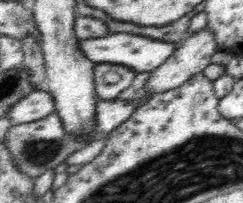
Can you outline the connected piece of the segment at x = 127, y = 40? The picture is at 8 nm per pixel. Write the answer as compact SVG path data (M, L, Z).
M111 34L99 38L79 39L77 49L95 65L119 64L133 71L149 72L167 61L175 52L175 43L151 40L134 34Z

